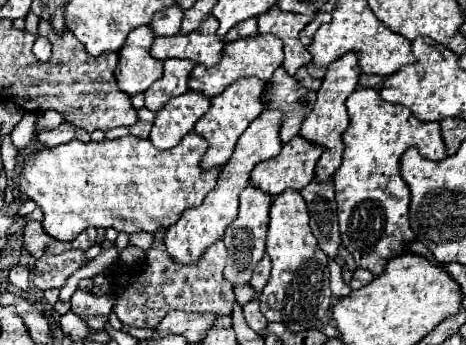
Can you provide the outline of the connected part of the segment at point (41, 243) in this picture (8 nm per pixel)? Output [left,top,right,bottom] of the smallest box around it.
[22,221,76,259]

